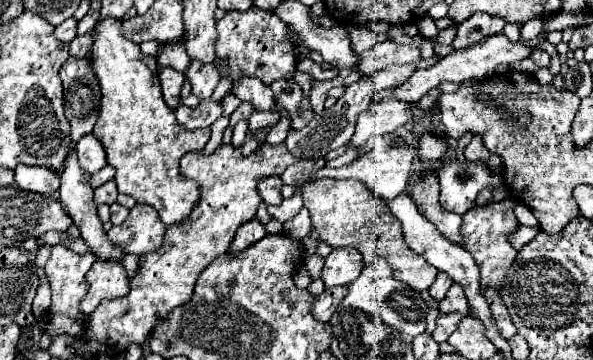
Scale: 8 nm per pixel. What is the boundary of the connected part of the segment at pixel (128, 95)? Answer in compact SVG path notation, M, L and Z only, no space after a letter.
M104 19L104 23L100 21L96 25L94 47L88 57L102 87L102 107L94 135L106 149L108 165L116 169L118 191L154 207L166 227L184 223L192 207L196 207L200 191L196 181L180 175L178 161L188 151L204 149L210 139L210 129L204 129L204 133L188 131L188 137L178 137L184 129L178 125L174 111L164 103L158 63L154 57L142 55L140 47L120 33L120 21Z

